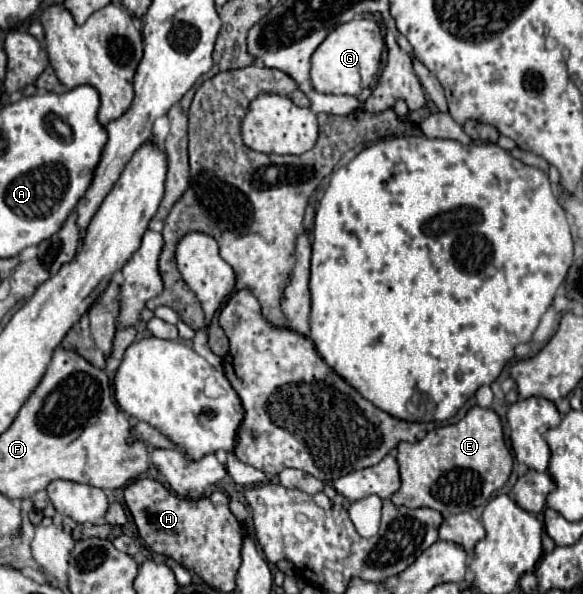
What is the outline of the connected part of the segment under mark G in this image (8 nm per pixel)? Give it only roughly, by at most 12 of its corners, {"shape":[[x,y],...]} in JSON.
{"shape":[[371,18],[339,24],[311,58],[321,94],[359,96],[385,38]]}

